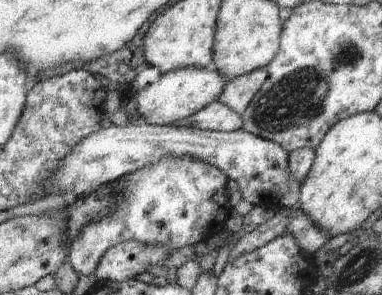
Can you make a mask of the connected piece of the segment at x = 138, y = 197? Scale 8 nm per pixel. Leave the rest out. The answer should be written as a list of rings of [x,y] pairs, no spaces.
[[[170,156],[121,176],[108,184],[108,192],[119,198],[114,212],[86,224],[73,238],[67,259],[80,276],[90,276],[102,255],[124,241],[166,245],[170,250],[219,235],[225,230],[226,219],[232,210],[226,193],[228,180],[219,168],[191,156]]]

